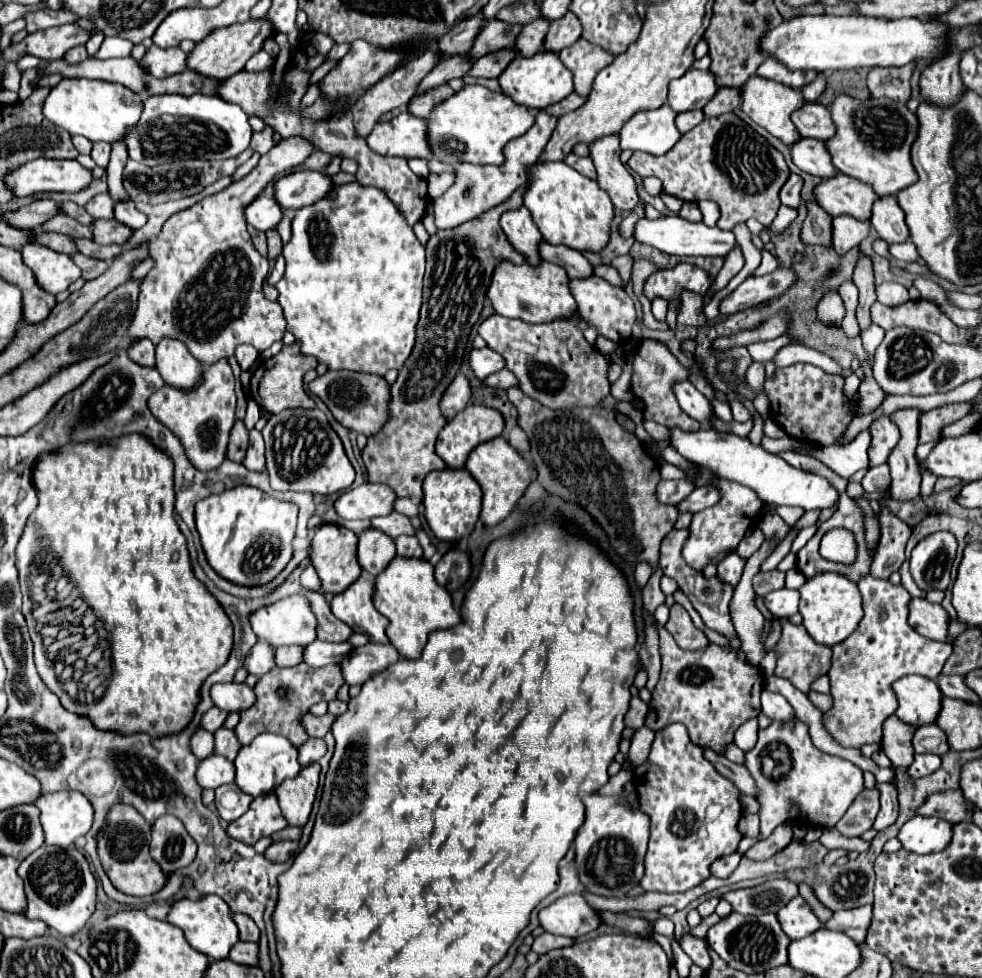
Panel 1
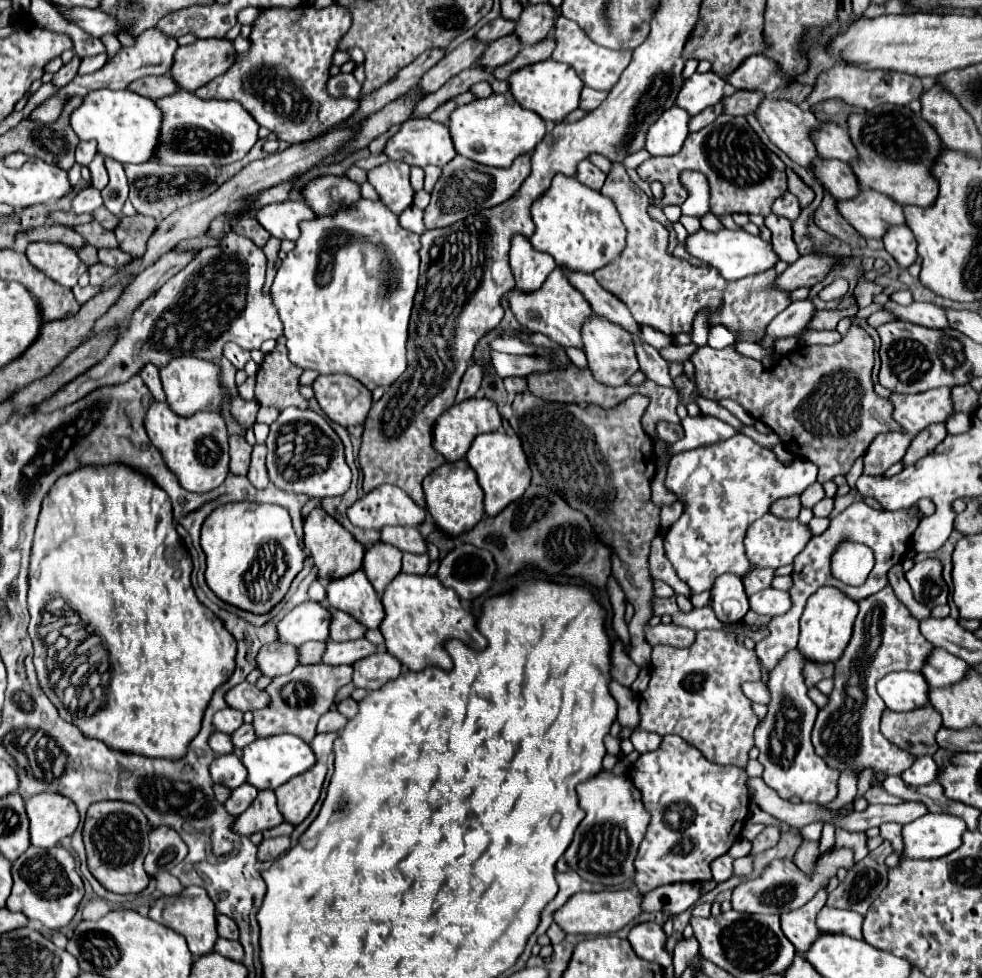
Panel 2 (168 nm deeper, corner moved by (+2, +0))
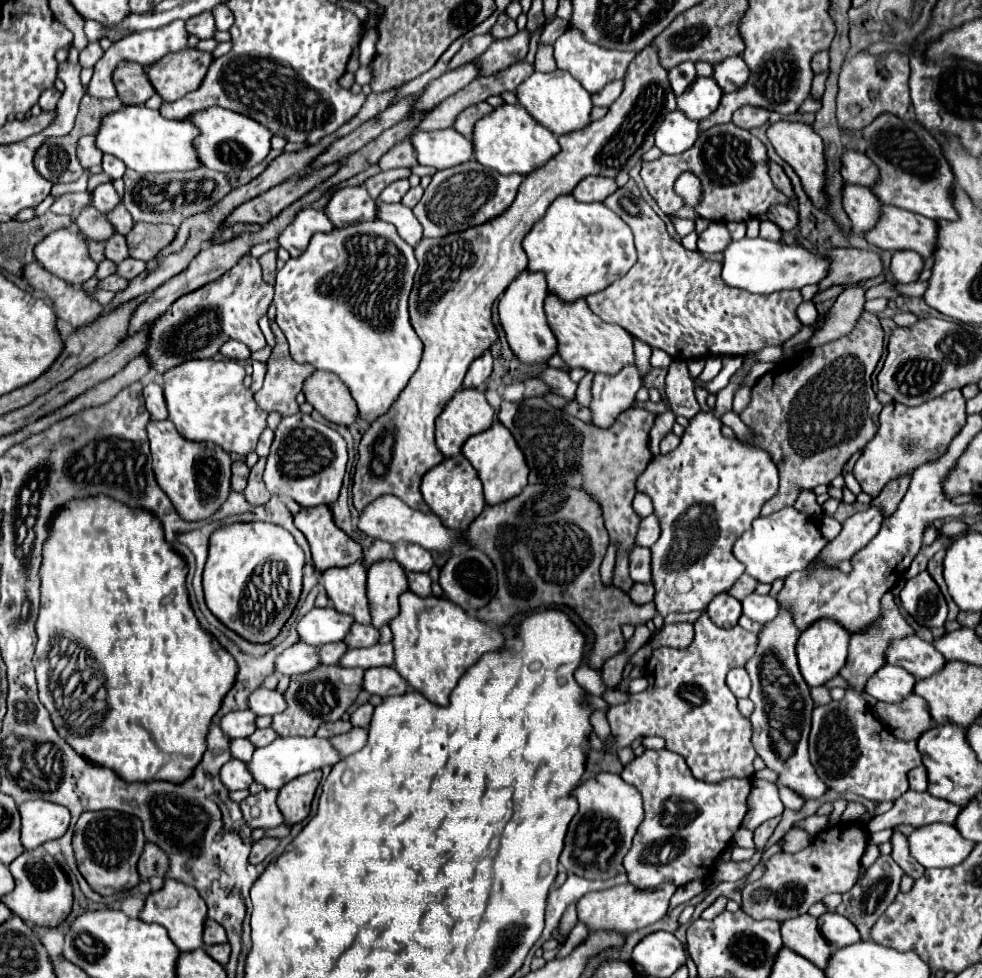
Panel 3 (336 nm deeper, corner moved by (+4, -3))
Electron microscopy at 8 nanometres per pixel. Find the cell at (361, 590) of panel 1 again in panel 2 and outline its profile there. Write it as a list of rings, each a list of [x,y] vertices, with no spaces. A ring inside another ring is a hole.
[[[354,571],[344,579],[336,579],[328,585],[328,603],[360,621],[366,629],[378,629],[386,613],[380,597],[366,579],[364,571]]]

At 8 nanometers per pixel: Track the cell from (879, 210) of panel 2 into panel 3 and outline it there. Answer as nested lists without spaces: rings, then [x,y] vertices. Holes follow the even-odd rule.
[[[882,206],[880,222],[864,238],[888,252],[914,250],[922,258],[930,258],[936,250],[936,232],[938,224],[930,218],[894,206]]]

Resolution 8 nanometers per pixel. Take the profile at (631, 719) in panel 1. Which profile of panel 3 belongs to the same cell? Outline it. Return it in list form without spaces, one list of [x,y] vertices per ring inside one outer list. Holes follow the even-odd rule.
[[[582,664],[582,668],[576,670],[574,678],[576,678],[576,682],[578,682],[580,686],[584,686],[584,688],[588,690],[588,694],[602,696],[604,690],[606,690],[606,688],[604,688],[604,682],[602,682],[602,678],[600,678],[600,674],[598,674],[598,670],[592,670],[588,664]]]

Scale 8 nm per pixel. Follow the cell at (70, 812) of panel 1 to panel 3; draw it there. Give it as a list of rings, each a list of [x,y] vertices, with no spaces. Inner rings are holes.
[[[28,800],[18,808],[22,814],[22,846],[26,850],[34,850],[48,840],[56,840],[68,830],[70,812],[60,804]]]

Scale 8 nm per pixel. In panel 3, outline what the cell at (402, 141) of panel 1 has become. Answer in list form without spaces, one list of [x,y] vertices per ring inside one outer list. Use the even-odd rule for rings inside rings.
[[[454,128],[434,130],[434,132],[416,132],[412,144],[418,154],[418,162],[424,166],[434,166],[444,170],[448,166],[458,166],[472,160],[474,144]]]

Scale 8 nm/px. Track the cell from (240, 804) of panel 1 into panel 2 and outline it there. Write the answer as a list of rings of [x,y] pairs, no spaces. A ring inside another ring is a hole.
[[[244,783],[244,785],[236,787],[236,789],[232,789],[232,793],[230,793],[230,797],[226,799],[224,807],[226,807],[226,811],[228,811],[232,817],[238,817],[242,811],[248,809],[248,805],[252,805],[252,801],[256,799],[256,795],[258,795],[258,791],[256,791],[252,785]]]

